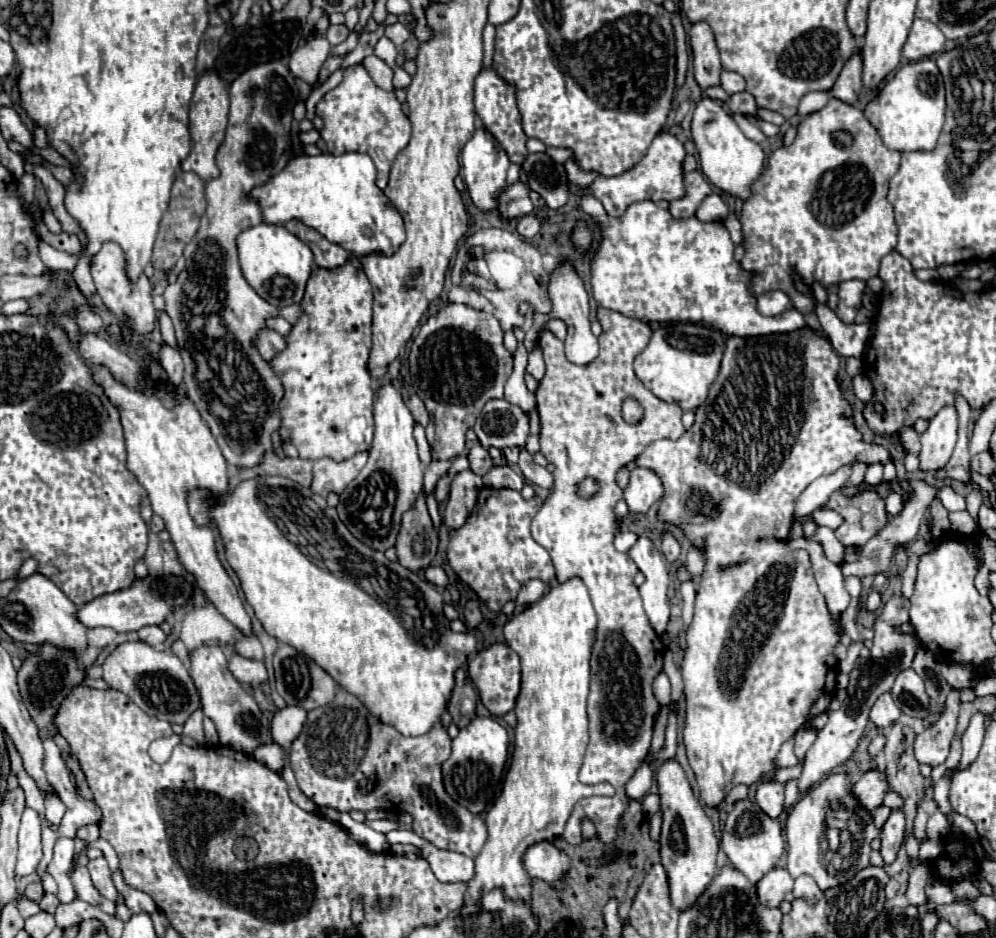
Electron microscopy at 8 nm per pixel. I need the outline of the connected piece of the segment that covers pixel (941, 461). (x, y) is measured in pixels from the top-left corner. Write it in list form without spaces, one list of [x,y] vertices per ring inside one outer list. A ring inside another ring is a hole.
[[[944,407],[930,421],[930,427],[920,437],[920,471],[938,471],[942,469],[956,445],[956,429],[958,429],[958,413],[956,407]]]

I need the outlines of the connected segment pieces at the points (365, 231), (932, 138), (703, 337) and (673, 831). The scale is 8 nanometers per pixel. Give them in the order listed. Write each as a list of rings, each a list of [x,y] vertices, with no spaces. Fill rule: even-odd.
[[[364,153],[298,157],[262,187],[252,191],[266,223],[284,225],[290,219],[300,219],[304,225],[322,233],[330,243],[346,247],[356,255],[394,255],[404,243],[404,221],[396,207],[386,199],[376,185],[376,167]]]
[[[922,59],[916,63],[906,63],[898,69],[898,73],[884,83],[884,87],[872,97],[872,101],[866,105],[864,115],[866,119],[876,127],[886,147],[896,151],[930,151],[936,147],[942,125],[944,125],[946,111],[946,91],[942,83],[942,75],[936,67],[934,59]]]
[[[676,323],[652,333],[648,347],[636,357],[634,371],[638,379],[662,401],[676,401],[684,411],[696,409],[708,397],[724,353],[724,335],[712,327],[694,323]]]
[[[668,759],[656,771],[658,779],[658,793],[662,801],[662,837],[660,837],[660,859],[662,867],[666,869],[668,883],[670,883],[670,901],[672,907],[688,911],[702,891],[710,885],[710,879],[716,875],[716,853],[718,853],[718,839],[712,829],[712,821],[706,817],[704,809],[696,801],[692,787],[686,779],[684,769],[676,759]]]

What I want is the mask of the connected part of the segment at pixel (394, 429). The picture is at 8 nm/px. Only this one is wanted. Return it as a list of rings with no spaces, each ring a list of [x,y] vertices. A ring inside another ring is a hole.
[[[382,385],[374,403],[374,445],[370,449],[368,463],[358,477],[344,489],[336,507],[342,523],[356,539],[362,539],[372,549],[386,551],[396,545],[402,513],[408,511],[422,491],[422,467],[418,459],[418,447],[414,441],[414,417],[406,407],[400,387]]]

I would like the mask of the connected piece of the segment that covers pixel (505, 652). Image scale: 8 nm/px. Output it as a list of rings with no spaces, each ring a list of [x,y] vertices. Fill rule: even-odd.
[[[494,643],[474,655],[468,663],[468,673],[478,687],[480,699],[484,707],[494,717],[504,717],[508,711],[514,709],[516,697],[520,693],[520,657],[506,645],[506,643]]]

